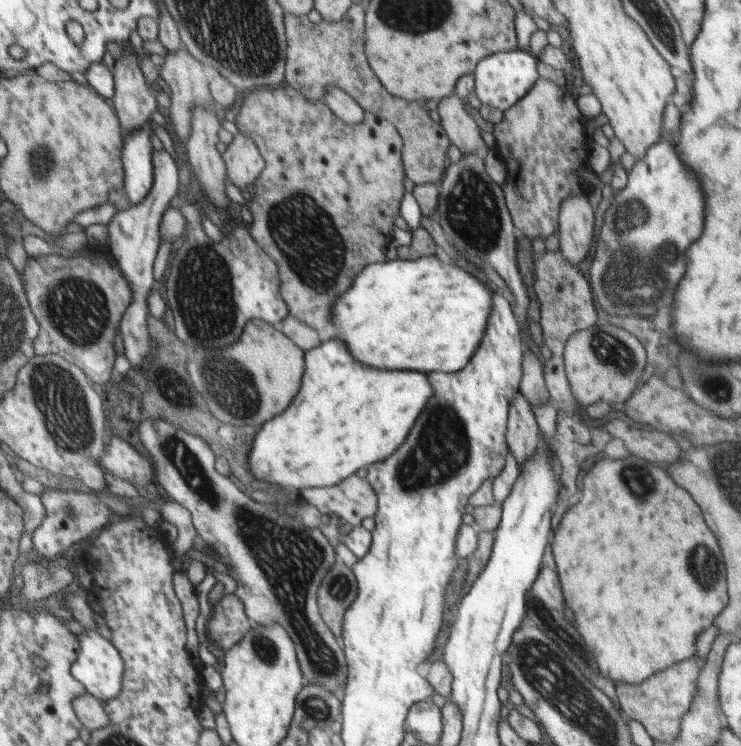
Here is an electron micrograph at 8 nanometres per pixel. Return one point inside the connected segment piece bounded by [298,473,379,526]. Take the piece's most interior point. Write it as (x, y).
(353, 499)

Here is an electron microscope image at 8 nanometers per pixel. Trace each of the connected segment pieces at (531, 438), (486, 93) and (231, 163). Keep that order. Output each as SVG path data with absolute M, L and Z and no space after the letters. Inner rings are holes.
M519 390L508 408L507 443L518 468L523 460L535 454L541 444L535 417Z
M521 49L493 53L493 56L486 56L477 64L476 71L472 73L472 76L474 78L473 93L479 102L504 111L519 102L535 86L537 80L535 58L532 54L521 52Z
M237 132L227 144L222 159L227 180L242 194L246 194L255 182L255 178L262 172L266 157L258 152L251 136Z

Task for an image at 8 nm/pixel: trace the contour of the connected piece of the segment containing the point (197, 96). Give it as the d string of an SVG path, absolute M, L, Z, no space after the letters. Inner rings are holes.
M179 46L177 49L169 49L169 54L165 57L165 62L160 68L160 81L170 88L171 104L168 109L169 119L172 121L177 138L184 142L189 136L189 126L191 126L191 108L201 106L207 108L212 105L212 98L209 94L209 82L203 73L201 63L195 60L187 48Z

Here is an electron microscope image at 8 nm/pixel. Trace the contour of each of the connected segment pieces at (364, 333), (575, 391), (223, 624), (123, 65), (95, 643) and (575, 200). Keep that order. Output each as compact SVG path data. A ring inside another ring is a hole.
M433 255L412 261L371 262L353 279L348 290L331 304L333 332L335 338L345 342L353 360L369 368L426 375L457 372L469 362L484 338L492 308L491 288L477 280L471 271L453 264L441 264Z
M595 324L591 328L573 332L563 346L563 368L575 402L585 409L595 402L625 402L639 386L641 370L645 368L645 352L641 344L626 330L610 324Z
M224 593L206 622L207 638L222 652L239 642L253 623L244 612L244 603L233 593Z
M127 40L127 42L119 42L121 47L121 56L115 58L113 72L116 82L116 93L113 98L113 105L120 116L120 122L123 125L124 136L143 128L143 125L148 123L147 120L153 116L153 112L159 108L155 93L149 88L149 82L141 68L139 67L139 60L137 60L140 50L135 49Z
M85 628L83 632L77 634L77 638L81 642L81 650L79 658L73 662L73 676L76 676L81 684L85 684L89 693L104 703L120 696L124 688L125 674L125 661L121 656L120 649L113 644L113 641L107 640L95 629Z
M585 193L569 196L559 210L557 226L558 250L564 260L579 267L589 252L589 244L593 238L593 212L587 204Z

